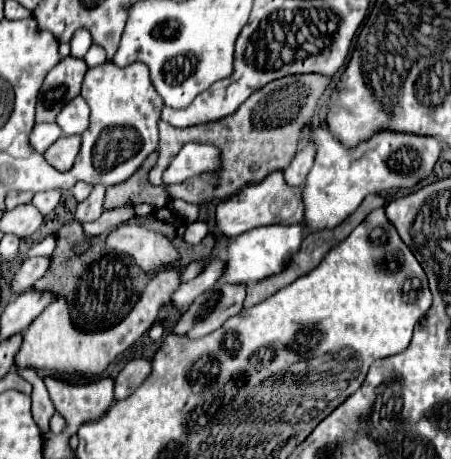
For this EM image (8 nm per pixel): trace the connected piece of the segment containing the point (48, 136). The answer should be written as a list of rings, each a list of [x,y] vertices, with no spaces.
[[[51,122],[51,124],[37,124],[29,136],[31,140],[31,146],[37,150],[37,152],[45,152],[63,132],[59,130],[59,124],[57,122]]]

